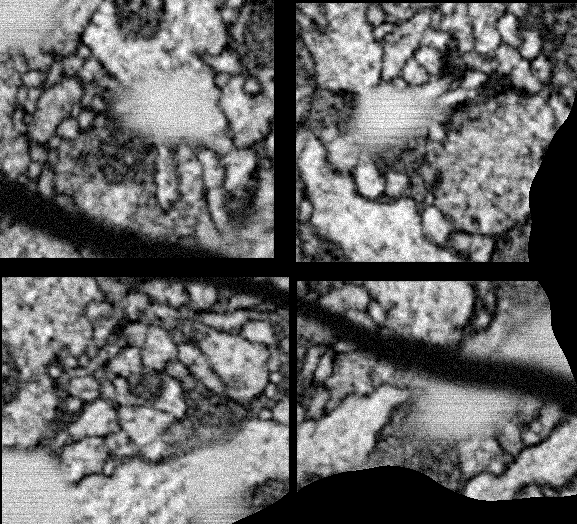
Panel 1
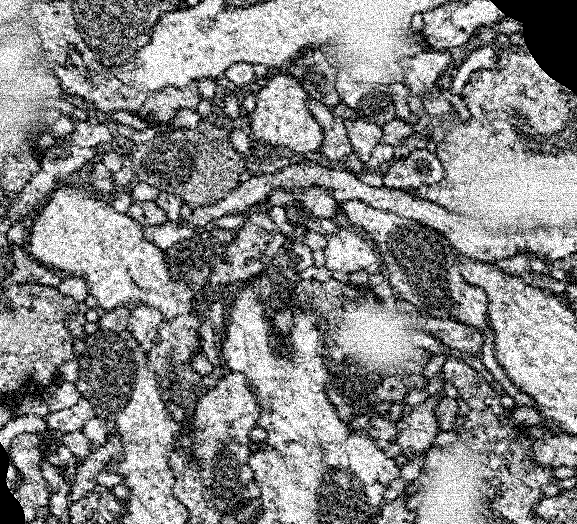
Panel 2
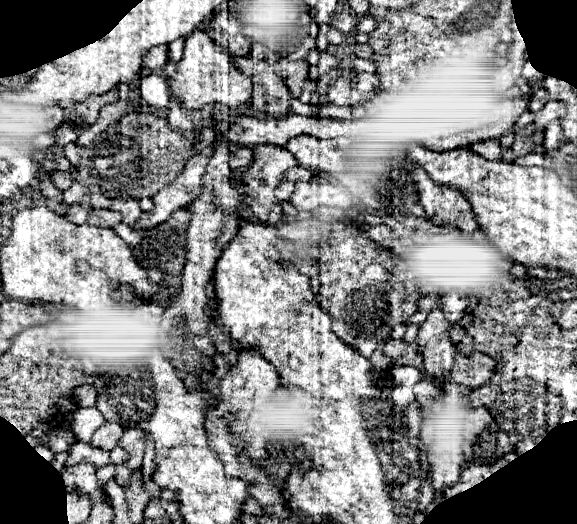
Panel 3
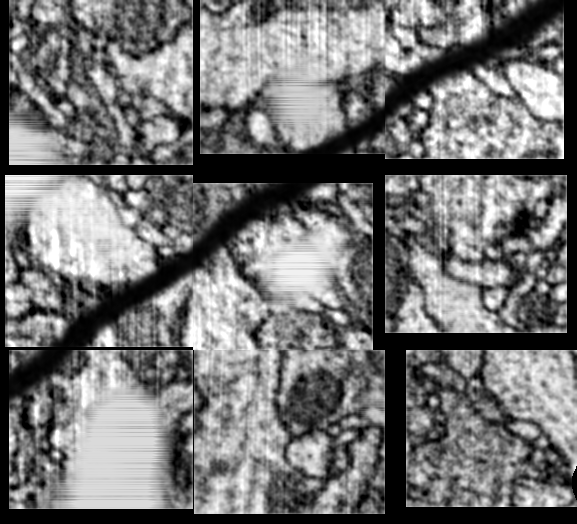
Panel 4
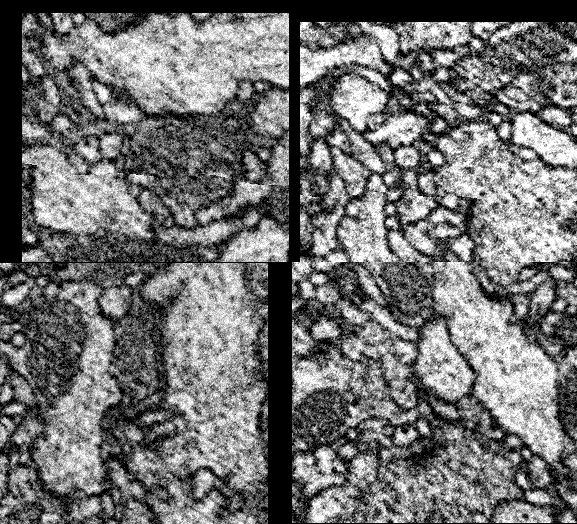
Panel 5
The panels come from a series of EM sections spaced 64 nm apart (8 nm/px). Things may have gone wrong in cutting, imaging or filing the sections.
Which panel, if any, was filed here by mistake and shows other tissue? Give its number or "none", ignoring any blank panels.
none

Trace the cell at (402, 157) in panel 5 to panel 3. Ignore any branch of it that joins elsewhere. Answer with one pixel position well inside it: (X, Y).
(344, 22)

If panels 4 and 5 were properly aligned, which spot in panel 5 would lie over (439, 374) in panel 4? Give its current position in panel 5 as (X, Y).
(428, 392)

